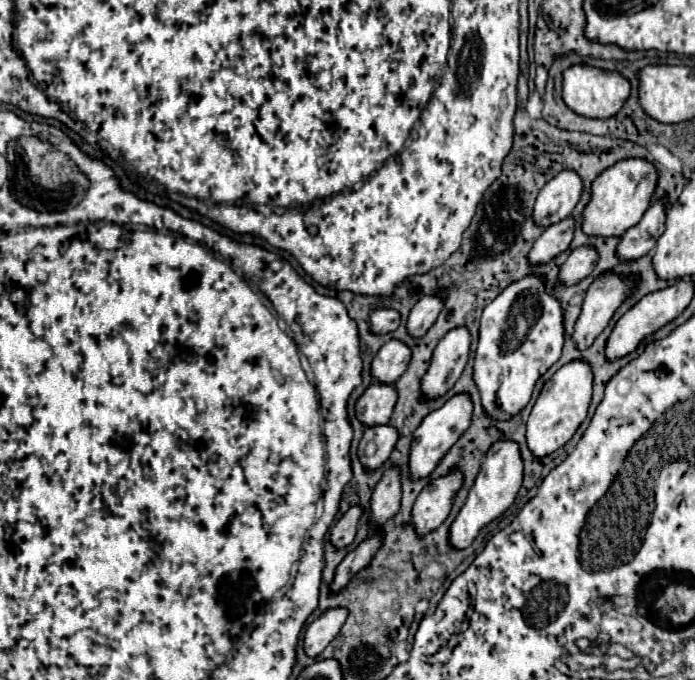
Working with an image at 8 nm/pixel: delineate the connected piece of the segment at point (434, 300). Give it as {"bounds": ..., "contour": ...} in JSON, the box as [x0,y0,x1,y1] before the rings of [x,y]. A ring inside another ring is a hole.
{"bounds":[407,290,445,336],"contour":[[[441,290],[439,294],[433,296],[423,296],[411,310],[409,314],[409,322],[407,322],[407,330],[413,336],[423,336],[437,320],[439,312],[443,310],[445,304],[445,290]]]}

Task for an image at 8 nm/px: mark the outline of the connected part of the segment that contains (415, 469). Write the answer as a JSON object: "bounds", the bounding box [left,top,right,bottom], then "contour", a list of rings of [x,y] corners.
{"bounds":[409,392,473,478],"contour":[[[467,392],[451,396],[441,408],[429,412],[419,428],[413,432],[413,444],[411,444],[411,458],[409,458],[409,468],[413,478],[425,478],[429,476],[439,460],[449,452],[449,448],[461,438],[461,434],[471,426],[471,416],[473,416],[473,402]]]}

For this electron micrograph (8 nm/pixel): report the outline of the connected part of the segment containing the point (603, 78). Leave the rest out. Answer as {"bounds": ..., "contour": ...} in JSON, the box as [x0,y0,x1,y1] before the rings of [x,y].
{"bounds":[563,64,631,118],"contour":[[[583,64],[583,66],[571,66],[563,74],[563,100],[573,112],[585,118],[611,118],[619,114],[629,94],[631,94],[631,82],[619,72],[597,70]]]}

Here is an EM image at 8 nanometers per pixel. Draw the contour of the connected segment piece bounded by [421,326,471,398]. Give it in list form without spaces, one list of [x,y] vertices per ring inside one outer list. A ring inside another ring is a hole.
[[[465,326],[453,328],[441,338],[433,352],[431,366],[421,382],[425,398],[439,398],[457,382],[469,360],[469,348],[471,332]]]

